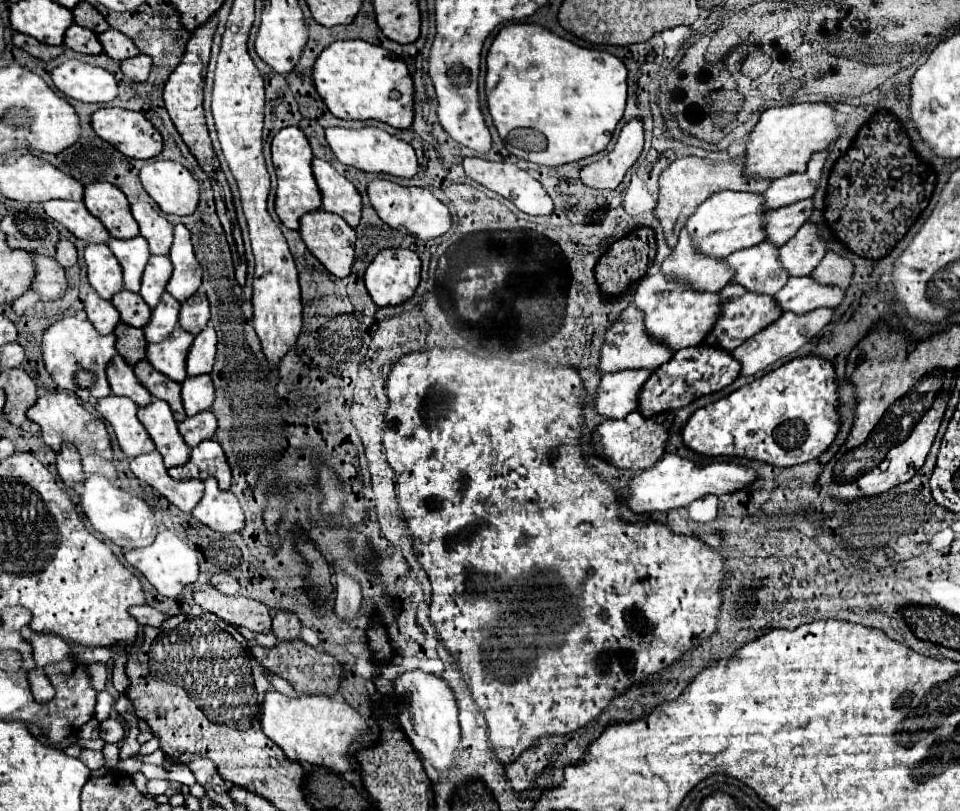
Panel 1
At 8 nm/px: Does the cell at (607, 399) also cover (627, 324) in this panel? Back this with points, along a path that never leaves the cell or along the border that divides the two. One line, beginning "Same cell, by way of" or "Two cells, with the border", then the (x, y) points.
Two cells, with the border (603, 375), (635, 369), (653, 371)

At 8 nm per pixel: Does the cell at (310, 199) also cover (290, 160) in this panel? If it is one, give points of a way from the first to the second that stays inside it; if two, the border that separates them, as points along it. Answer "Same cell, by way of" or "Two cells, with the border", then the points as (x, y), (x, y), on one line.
Same cell, by way of (305, 178)

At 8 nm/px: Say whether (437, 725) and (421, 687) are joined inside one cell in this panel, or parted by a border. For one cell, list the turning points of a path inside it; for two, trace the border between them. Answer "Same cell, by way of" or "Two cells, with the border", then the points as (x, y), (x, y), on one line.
Same cell, by way of (438, 718)

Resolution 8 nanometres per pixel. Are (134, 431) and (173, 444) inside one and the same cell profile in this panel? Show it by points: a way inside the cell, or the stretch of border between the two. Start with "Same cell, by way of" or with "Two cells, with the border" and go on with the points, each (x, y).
Two cells, with the border (139, 408), (137, 413), (138, 420), (140, 420), (146, 432), (150, 435), (152, 442), (156, 445), (155, 451)

